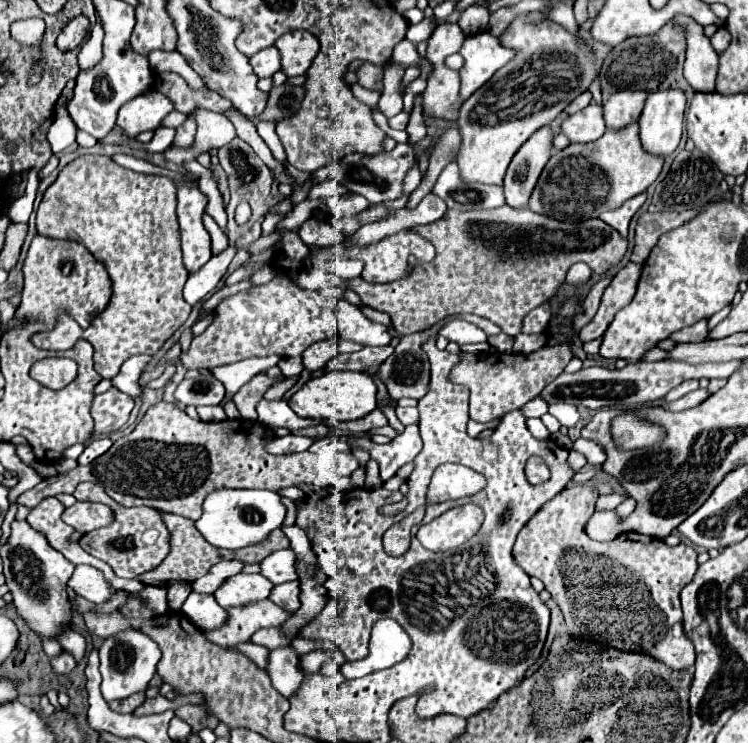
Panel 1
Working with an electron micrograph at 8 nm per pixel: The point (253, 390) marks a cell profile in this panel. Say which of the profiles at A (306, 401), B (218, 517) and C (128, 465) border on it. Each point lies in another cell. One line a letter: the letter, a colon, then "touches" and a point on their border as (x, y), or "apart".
A: apart
B: apart
C: touches (248, 420)

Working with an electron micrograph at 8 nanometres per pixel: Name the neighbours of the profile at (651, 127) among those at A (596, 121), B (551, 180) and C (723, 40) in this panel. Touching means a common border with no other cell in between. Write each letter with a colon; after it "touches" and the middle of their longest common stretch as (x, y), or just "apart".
A: apart
B: touches (643, 146)
C: apart

